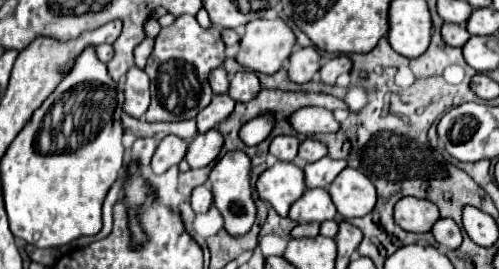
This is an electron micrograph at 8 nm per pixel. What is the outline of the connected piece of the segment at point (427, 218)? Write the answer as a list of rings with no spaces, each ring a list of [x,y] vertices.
[[[402,197],[394,205],[394,221],[406,231],[414,231],[414,233],[430,231],[438,217],[440,217],[438,207],[426,199]]]

